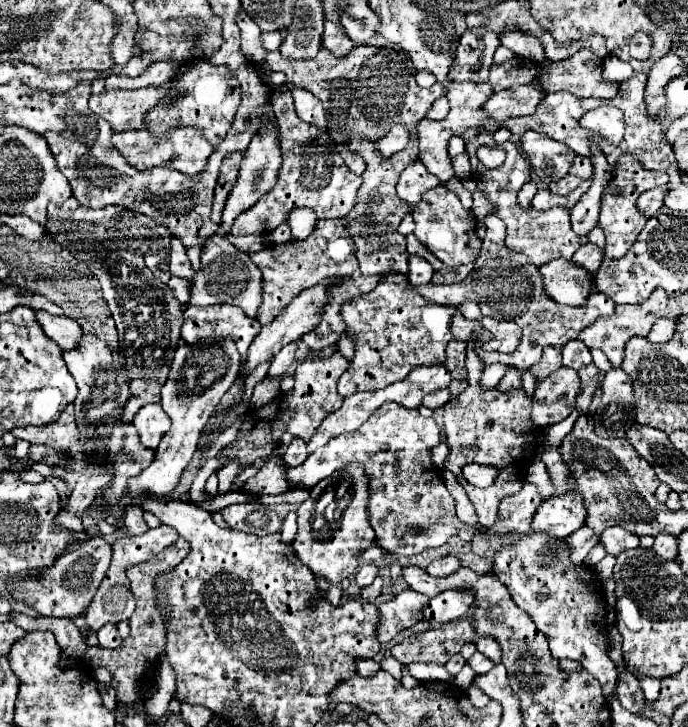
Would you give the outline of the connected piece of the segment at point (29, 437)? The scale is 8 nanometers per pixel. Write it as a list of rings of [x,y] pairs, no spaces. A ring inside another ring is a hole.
[[[68,405],[60,417],[48,425],[36,427],[36,425],[24,425],[12,429],[12,435],[16,439],[26,439],[28,443],[40,443],[56,449],[70,449],[74,459],[84,459],[86,449],[80,443],[80,433],[76,429],[76,417],[74,417],[74,405]]]

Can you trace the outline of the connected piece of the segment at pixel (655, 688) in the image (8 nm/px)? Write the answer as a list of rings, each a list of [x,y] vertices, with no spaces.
[[[637,675],[637,678],[640,679],[645,699],[650,703],[657,700],[661,690],[660,679],[650,679],[650,677],[642,675]]]

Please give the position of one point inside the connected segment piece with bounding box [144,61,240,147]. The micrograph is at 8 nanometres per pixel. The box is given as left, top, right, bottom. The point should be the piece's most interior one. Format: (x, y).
(212, 95)

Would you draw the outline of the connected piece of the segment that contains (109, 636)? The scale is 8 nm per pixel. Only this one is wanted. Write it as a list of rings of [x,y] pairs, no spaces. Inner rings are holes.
[[[108,623],[104,625],[100,631],[98,631],[98,641],[102,647],[108,647],[108,649],[114,649],[122,643],[122,637],[118,635],[118,627],[116,623]]]

